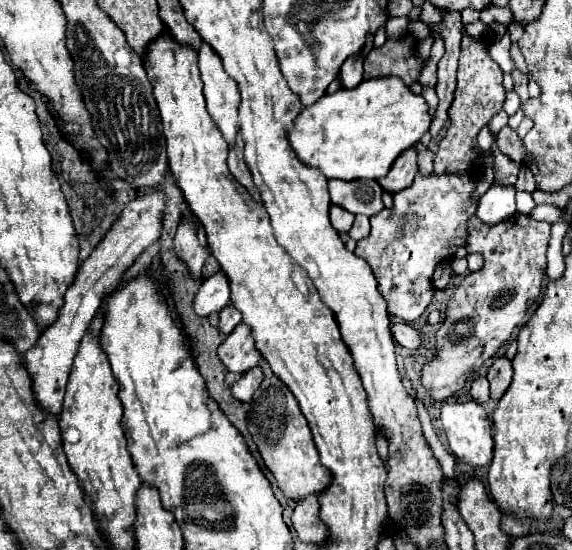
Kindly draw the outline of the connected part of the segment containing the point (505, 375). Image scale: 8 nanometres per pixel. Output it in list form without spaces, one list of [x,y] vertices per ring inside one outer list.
[[[498,356],[486,374],[486,378],[490,382],[490,398],[492,400],[498,402],[502,398],[502,394],[508,390],[510,382],[512,382],[512,374],[514,374],[512,362],[506,356]]]

